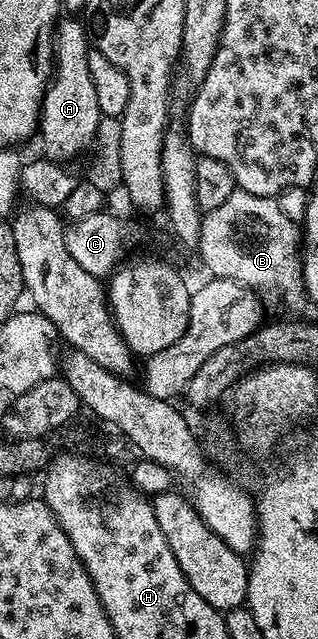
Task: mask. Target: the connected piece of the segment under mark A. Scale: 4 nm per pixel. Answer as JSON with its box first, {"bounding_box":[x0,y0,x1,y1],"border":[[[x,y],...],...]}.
{"bounding_box":[38,17,101,164],"border":[[[63,17],[55,24],[53,40],[53,74],[43,95],[43,108],[39,111],[38,138],[41,151],[54,163],[70,164],[83,150],[95,142],[101,118],[93,79],[89,77],[89,31],[79,17]]]}

